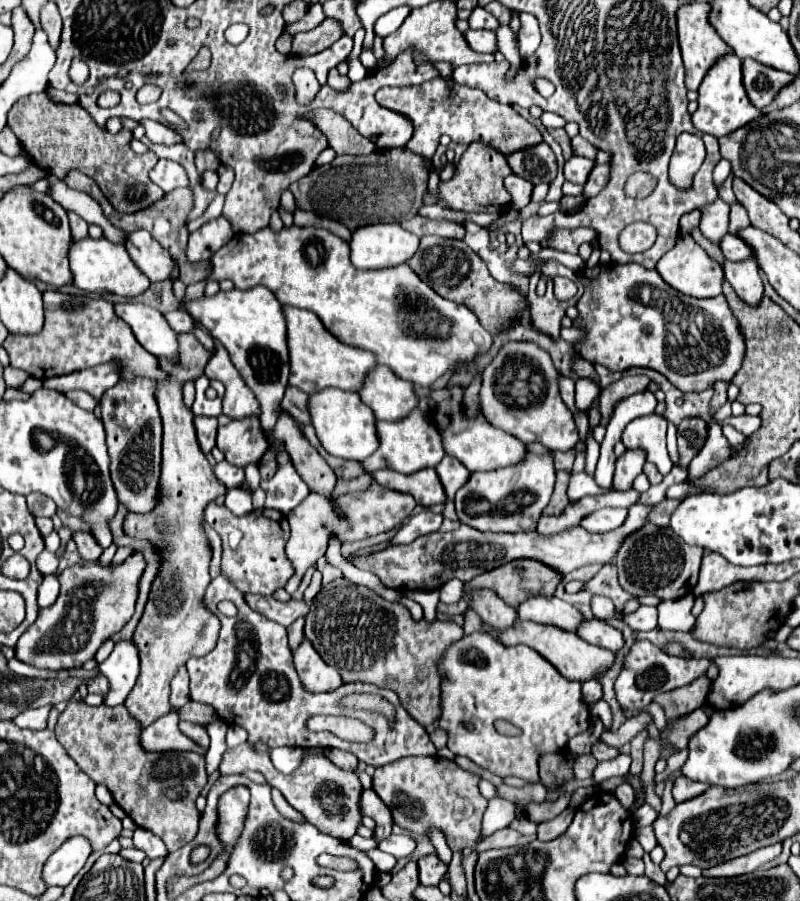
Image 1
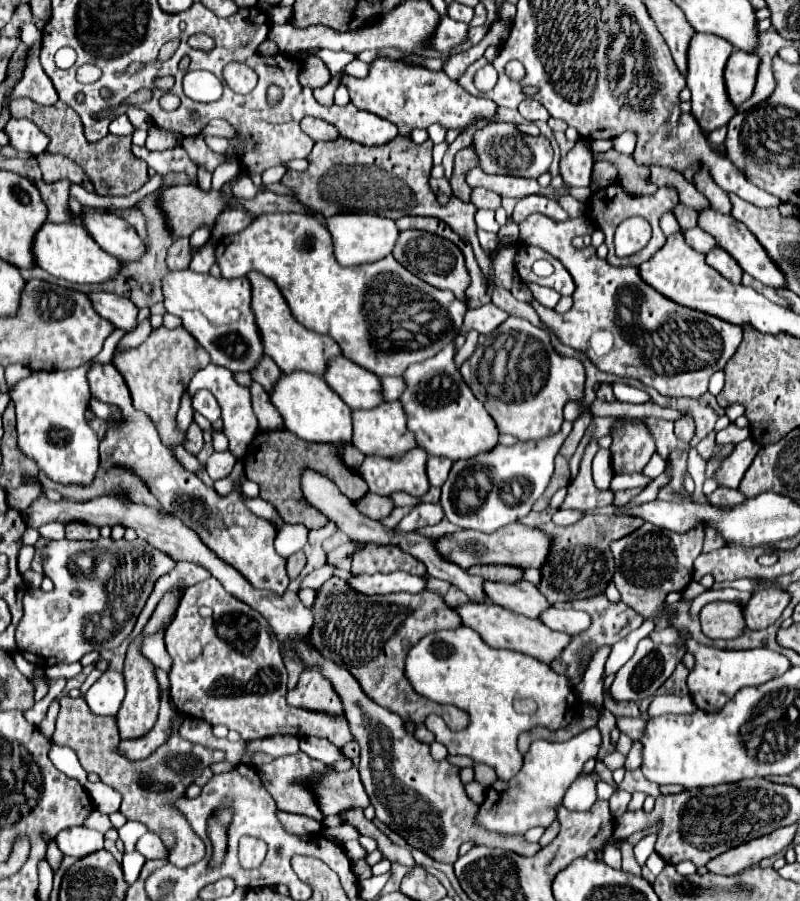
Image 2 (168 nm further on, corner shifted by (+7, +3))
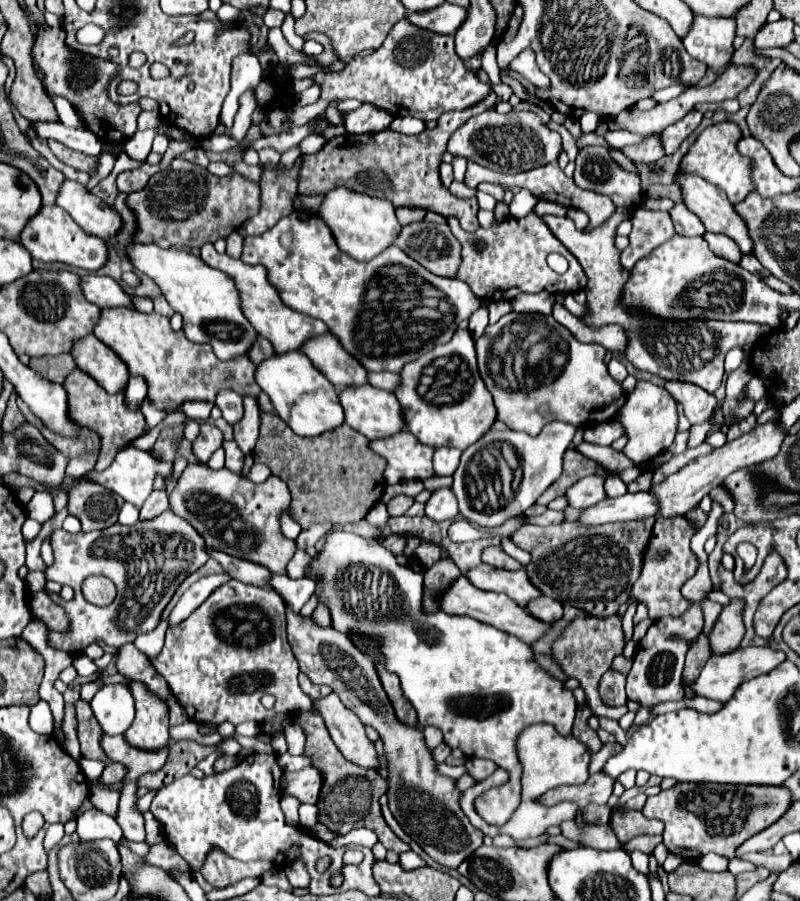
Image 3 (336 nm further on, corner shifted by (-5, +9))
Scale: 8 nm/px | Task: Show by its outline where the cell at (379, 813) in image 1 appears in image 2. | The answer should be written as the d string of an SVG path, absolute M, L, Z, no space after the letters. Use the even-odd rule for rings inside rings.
M357 768L323 778L323 782L319 782L319 802L323 802L323 812L327 814L341 814L351 808L365 810L371 804L359 780Z

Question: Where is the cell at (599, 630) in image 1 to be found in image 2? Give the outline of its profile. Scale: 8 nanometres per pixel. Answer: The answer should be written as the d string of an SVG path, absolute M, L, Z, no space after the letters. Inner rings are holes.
M551 608L551 610L545 610L539 616L539 620L543 620L551 630L559 630L559 632L567 632L567 634L579 634L591 626L591 616L587 612L579 612L579 610Z

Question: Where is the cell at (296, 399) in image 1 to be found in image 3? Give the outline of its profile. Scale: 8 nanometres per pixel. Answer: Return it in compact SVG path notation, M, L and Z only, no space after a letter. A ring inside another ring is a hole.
M257 336L255 342L253 342L253 346L251 346L249 350L251 350L251 352L247 352L247 356L249 356L249 360L251 360L253 364L259 364L261 360L269 358L271 354L275 354L275 350L271 348L271 344L269 344L267 338L263 338L263 336Z

